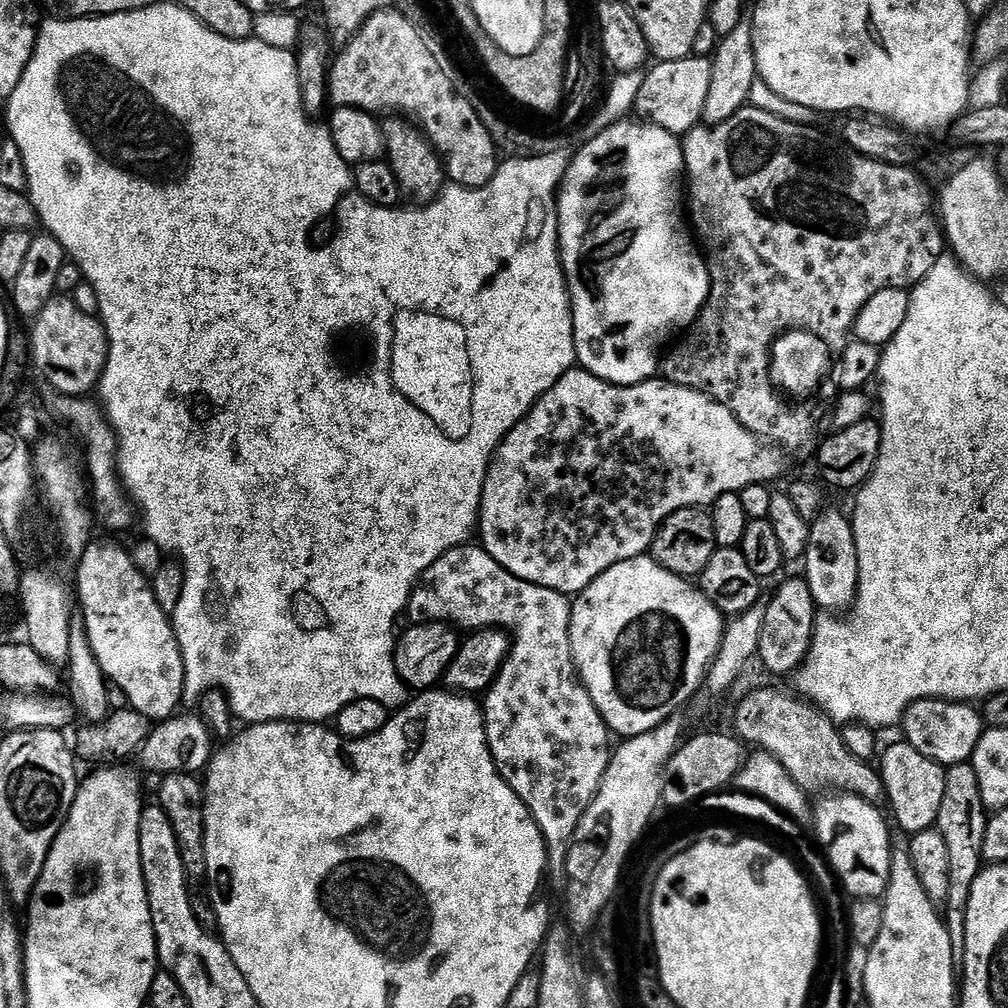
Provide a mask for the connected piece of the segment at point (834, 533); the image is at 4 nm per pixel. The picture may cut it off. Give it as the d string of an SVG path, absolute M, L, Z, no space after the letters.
M825 511L823 514L817 515L815 517L814 523L816 523L811 527L810 530L810 540L813 545L817 544L817 548L815 546L809 547L806 552L806 561L808 560L808 573L806 573L806 579L809 584L812 585L815 594L821 601L829 600L832 604L848 604L851 605L853 601L857 599L858 589L861 587L862 579L860 580L860 548L856 545L856 532L852 529L852 524L847 520L846 517L843 516L840 512L828 512Z

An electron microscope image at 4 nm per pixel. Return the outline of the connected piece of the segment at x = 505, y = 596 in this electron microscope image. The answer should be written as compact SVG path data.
M472 547L450 549L420 575L419 587L428 593L410 597L406 616L412 619L409 621L413 625L449 622L467 630L491 628L497 622L504 622L500 620L508 619L516 624L510 654L482 700L484 729L497 770L520 795L520 801L527 804L536 824L544 831L544 839L552 846L567 845L604 784L604 775L614 755L614 736L608 721L578 675L576 653L572 651L573 601L553 588L527 584L493 562L483 547Z

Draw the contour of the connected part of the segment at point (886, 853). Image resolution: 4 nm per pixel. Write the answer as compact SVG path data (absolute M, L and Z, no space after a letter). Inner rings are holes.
M832 794L824 805L819 805L817 820L821 836L834 842L832 859L840 863L841 872L847 877L851 897L856 892L865 898L880 898L892 877L892 836L884 816L875 808L871 799L851 794Z

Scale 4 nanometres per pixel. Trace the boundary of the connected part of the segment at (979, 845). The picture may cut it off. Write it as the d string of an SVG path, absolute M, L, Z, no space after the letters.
M972 763L953 764L947 769L946 798L942 798L942 810L938 827L950 846L950 878L952 889L948 891L947 907L952 907L952 918L949 931L952 934L953 948L964 947L964 915L968 912L968 895L972 893L972 883L982 871L984 860L984 839L990 819L989 809L982 802L982 790L978 782L978 774Z

